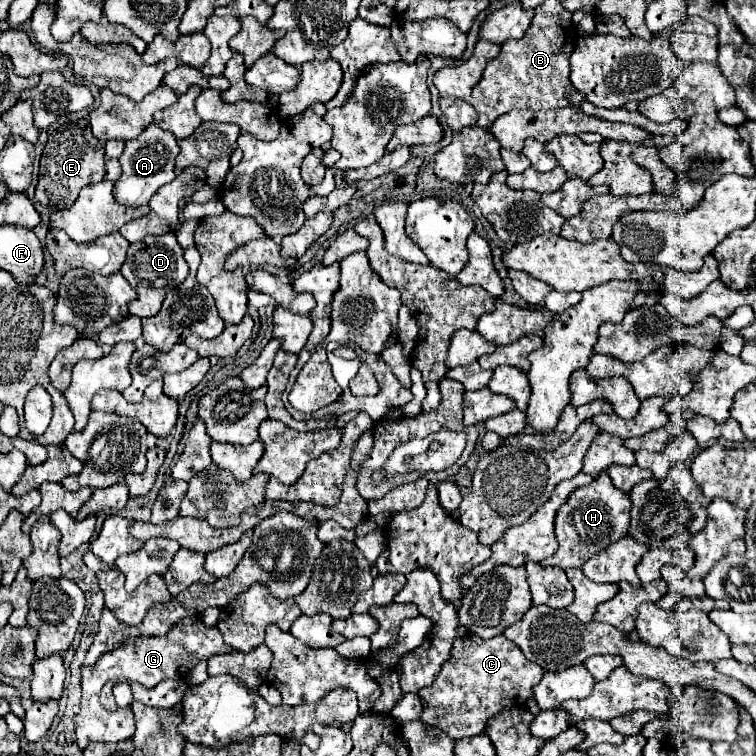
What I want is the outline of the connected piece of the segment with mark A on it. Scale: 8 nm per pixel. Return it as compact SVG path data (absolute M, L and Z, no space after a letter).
M150 124L136 140L130 140L120 154L120 164L122 164L122 176L114 184L114 196L120 204L124 206L144 206L150 202L150 198L168 182L176 178L174 174L174 158L178 156L180 148L176 144L176 138L158 128L156 124Z

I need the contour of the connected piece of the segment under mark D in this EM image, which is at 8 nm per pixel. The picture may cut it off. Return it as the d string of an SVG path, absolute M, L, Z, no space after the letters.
M168 232L162 236L146 236L142 242L130 244L126 262L122 264L120 272L124 274L124 278L132 284L132 288L138 294L138 298L128 308L130 314L140 316L140 318L148 318L160 310L162 300L168 294L168 290L176 288L178 284L182 284L186 280L188 264L182 256L182 248L176 242L176 234Z

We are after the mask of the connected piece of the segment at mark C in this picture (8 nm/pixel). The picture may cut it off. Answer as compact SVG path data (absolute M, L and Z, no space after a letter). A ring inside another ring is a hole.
M462 636L452 644L450 658L442 664L442 672L430 688L420 690L420 698L428 702L422 722L436 726L454 740L482 734L488 720L504 708L526 706L534 696L534 686L544 678L544 668L526 660L526 656L506 636L482 640L478 636Z

